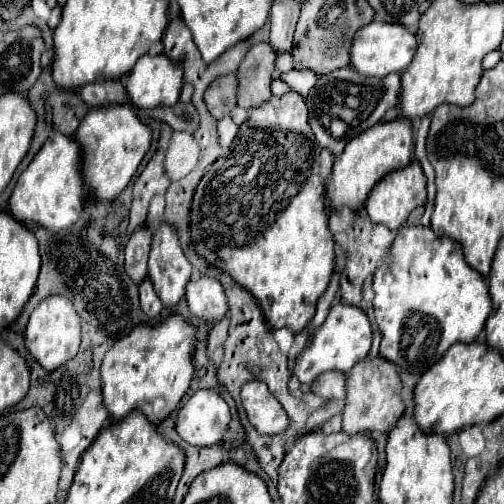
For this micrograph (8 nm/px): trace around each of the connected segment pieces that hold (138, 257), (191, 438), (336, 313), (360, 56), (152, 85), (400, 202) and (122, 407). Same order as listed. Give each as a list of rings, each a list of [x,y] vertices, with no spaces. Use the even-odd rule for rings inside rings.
[[[140,227],[132,233],[126,245],[126,273],[128,277],[138,283],[142,277],[148,277],[148,253],[152,245],[152,233],[146,227]]]
[[[200,389],[178,411],[176,431],[190,445],[210,447],[224,439],[228,423],[228,403],[214,389]]]
[[[334,305],[326,317],[326,321],[314,331],[312,343],[296,357],[296,365],[292,375],[300,383],[314,383],[326,371],[348,373],[356,361],[364,359],[372,347],[372,323],[368,315],[354,305]]]
[[[372,21],[370,25],[364,25],[362,29],[358,29],[358,33],[354,35],[352,49],[350,49],[350,63],[358,73],[366,77],[384,77],[394,71],[398,73],[404,71],[414,57],[416,47],[418,47],[416,37],[404,25]]]
[[[144,55],[126,81],[130,101],[140,109],[172,107],[182,89],[182,69],[166,55]]]
[[[414,159],[402,171],[388,173],[372,189],[372,193],[370,193],[368,201],[366,201],[366,211],[368,211],[368,217],[372,219],[372,223],[384,223],[388,229],[398,231],[398,227],[402,223],[406,223],[410,211],[416,209],[418,205],[424,205],[424,203],[426,203],[426,177],[424,177],[424,171],[422,171],[420,163]]]
[[[172,315],[158,325],[136,325],[132,333],[118,339],[102,361],[102,397],[114,421],[120,421],[130,411],[140,411],[150,423],[162,423],[186,395],[194,363],[192,363],[192,339],[196,329],[190,327],[184,317]]]

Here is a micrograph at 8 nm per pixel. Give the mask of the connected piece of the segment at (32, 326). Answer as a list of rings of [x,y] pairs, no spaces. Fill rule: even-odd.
[[[54,295],[42,301],[30,315],[30,321],[24,331],[24,343],[26,349],[32,353],[32,357],[46,371],[54,371],[60,365],[64,365],[68,359],[72,359],[78,353],[78,345],[80,345],[80,317],[74,311],[72,301],[64,295]]]

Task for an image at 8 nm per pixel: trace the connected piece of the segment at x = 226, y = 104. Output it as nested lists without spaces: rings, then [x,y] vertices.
[[[236,75],[218,77],[208,87],[208,91],[204,95],[208,111],[216,119],[222,119],[224,115],[228,115],[234,109],[234,105],[236,105],[236,93],[238,93],[238,79],[236,79]]]

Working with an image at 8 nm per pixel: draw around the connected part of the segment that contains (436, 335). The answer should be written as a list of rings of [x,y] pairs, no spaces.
[[[402,227],[390,255],[374,275],[374,313],[382,333],[380,355],[412,375],[422,375],[454,343],[472,343],[490,315],[484,277],[470,269],[460,243],[436,237],[430,227]]]

